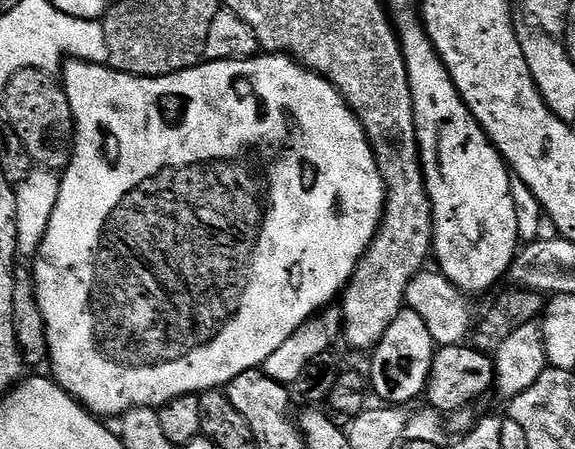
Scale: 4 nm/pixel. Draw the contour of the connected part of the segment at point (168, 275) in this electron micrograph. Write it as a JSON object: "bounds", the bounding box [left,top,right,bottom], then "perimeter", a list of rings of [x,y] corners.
{"bounds":[34,53,384,417],"perimeter":[[[257,53],[257,54],[255,54],[255,55],[253,55],[253,56],[252,56],[252,58],[251,58],[251,59],[227,59],[227,60],[226,60],[226,61],[218,61],[218,60],[217,60],[217,59],[214,59],[214,60],[211,60],[211,61],[201,61],[201,62],[199,62],[199,63],[197,63],[197,64],[196,64],[196,66],[195,66],[195,67],[191,67],[191,68],[190,68],[190,69],[186,69],[186,70],[185,70],[185,71],[179,71],[179,72],[178,72],[178,73],[174,73],[174,74],[173,74],[173,75],[163,75],[163,76],[162,76],[162,77],[142,77],[142,76],[141,76],[141,75],[131,75],[131,74],[130,74],[130,73],[126,73],[126,72],[125,72],[125,71],[115,71],[115,70],[114,70],[114,69],[113,69],[113,67],[111,67],[111,65],[105,65],[105,64],[102,64],[102,63],[87,63],[87,62],[86,62],[86,61],[82,61],[82,60],[81,60],[81,59],[68,59],[68,60],[67,60],[67,62],[65,62],[65,63],[64,63],[64,64],[63,64],[63,67],[62,67],[62,76],[63,76],[63,75],[64,75],[64,79],[63,79],[63,78],[62,78],[62,86],[63,86],[63,89],[64,89],[64,92],[65,92],[65,93],[66,93],[66,97],[67,97],[67,98],[68,98],[68,100],[69,100],[69,101],[70,101],[70,109],[71,109],[71,110],[72,110],[72,112],[73,112],[73,113],[74,113],[74,121],[75,121],[75,122],[76,122],[76,143],[75,143],[75,144],[74,144],[74,145],[73,145],[73,146],[72,146],[72,159],[71,159],[71,161],[70,161],[70,162],[68,162],[68,166],[67,166],[67,167],[65,167],[65,168],[64,168],[64,170],[63,170],[63,172],[62,172],[62,178],[61,178],[61,179],[60,179],[60,192],[59,192],[59,193],[58,193],[58,201],[57,201],[57,202],[56,202],[56,204],[55,204],[55,205],[54,205],[54,213],[53,213],[53,214],[52,214],[52,216],[51,216],[51,217],[50,217],[50,225],[49,225],[49,226],[48,226],[48,228],[47,228],[47,229],[46,229],[46,237],[45,237],[45,238],[44,238],[44,240],[43,240],[43,241],[42,241],[42,245],[41,245],[41,246],[40,246],[40,250],[39,250],[39,252],[38,252],[38,254],[37,254],[37,255],[36,255],[36,256],[35,256],[35,259],[34,259],[34,262],[36,262],[36,267],[35,267],[35,266],[34,266],[34,282],[35,282],[35,285],[36,285],[36,296],[37,296],[37,297],[38,297],[38,305],[39,305],[39,306],[40,306],[40,309],[41,309],[41,311],[42,311],[42,317],[43,317],[43,318],[44,318],[44,321],[45,321],[45,323],[46,323],[46,337],[47,337],[47,338],[48,338],[48,363],[49,363],[49,364],[50,364],[50,368],[51,368],[51,367],[52,367],[52,371],[51,371],[51,370],[50,370],[50,375],[51,375],[51,378],[53,378],[53,379],[55,379],[55,381],[56,381],[56,383],[57,383],[57,385],[59,385],[59,387],[61,387],[61,389],[62,389],[62,390],[64,390],[64,391],[65,391],[65,392],[66,392],[66,393],[70,393],[70,394],[71,394],[71,395],[72,395],[72,396],[74,396],[74,397],[75,397],[75,399],[77,399],[77,400],[78,400],[78,402],[79,402],[79,403],[81,403],[81,405],[83,405],[83,406],[84,406],[84,407],[86,407],[86,408],[88,408],[88,410],[89,410],[89,411],[91,411],[91,412],[92,412],[92,414],[93,414],[93,415],[95,415],[95,416],[97,416],[97,417],[108,417],[108,416],[104,416],[104,415],[116,415],[116,416],[115,416],[115,417],[120,417],[120,416],[123,416],[123,414],[124,414],[124,412],[126,412],[126,411],[133,411],[133,409],[134,409],[134,408],[135,408],[135,407],[150,407],[150,408],[153,408],[153,409],[159,409],[159,408],[160,408],[160,407],[161,407],[161,406],[162,406],[162,405],[163,405],[163,404],[164,404],[164,403],[165,403],[165,402],[166,402],[166,401],[170,401],[170,400],[171,400],[171,399],[173,399],[173,398],[174,398],[174,397],[182,397],[182,396],[183,396],[183,395],[194,395],[194,394],[197,394],[197,393],[203,393],[203,392],[206,392],[206,391],[211,391],[211,390],[213,390],[213,389],[220,389],[220,388],[223,388],[223,387],[224,387],[224,386],[225,386],[225,385],[226,385],[226,384],[227,384],[227,383],[228,383],[228,382],[230,382],[230,380],[232,380],[232,379],[233,379],[233,378],[234,378],[234,377],[238,377],[238,373],[246,373],[246,372],[247,372],[247,371],[254,371],[254,370],[257,370],[257,369],[260,369],[260,368],[263,368],[263,365],[264,365],[264,362],[265,362],[265,361],[267,361],[267,359],[268,359],[268,358],[269,358],[269,357],[270,357],[270,353],[274,353],[274,349],[278,349],[278,345],[282,345],[282,344],[284,344],[284,343],[285,343],[285,341],[286,341],[286,337],[290,337],[290,336],[291,336],[291,335],[292,335],[292,334],[294,334],[294,332],[295,332],[295,331],[296,331],[296,330],[297,330],[297,329],[299,329],[299,327],[301,327],[301,326],[302,326],[302,325],[303,325],[303,323],[306,323],[306,322],[308,322],[308,320],[309,320],[309,319],[311,319],[311,318],[313,318],[313,316],[315,316],[315,315],[316,315],[316,314],[317,314],[317,312],[319,312],[319,311],[320,311],[320,310],[321,310],[321,309],[324,309],[324,308],[326,308],[326,307],[328,307],[328,306],[329,306],[329,304],[331,304],[331,303],[332,303],[332,302],[333,302],[333,300],[335,300],[335,299],[332,299],[332,298],[334,298],[334,297],[335,297],[335,295],[336,295],[336,298],[337,298],[337,296],[339,296],[339,295],[340,295],[340,294],[341,294],[341,292],[343,292],[343,290],[344,290],[344,288],[345,288],[345,287],[346,287],[346,286],[347,286],[347,283],[348,283],[348,281],[349,281],[349,279],[350,279],[350,277],[351,277],[351,276],[352,276],[352,274],[353,274],[353,273],[354,273],[354,269],[355,269],[355,268],[356,268],[356,267],[357,267],[357,265],[358,265],[358,264],[360,264],[360,258],[362,258],[362,257],[363,257],[363,256],[364,256],[364,254],[365,254],[365,253],[366,253],[366,249],[367,249],[367,248],[368,248],[368,247],[369,247],[369,246],[370,246],[370,245],[371,245],[371,244],[372,244],[372,242],[373,242],[373,241],[374,241],[374,237],[375,237],[375,236],[376,236],[376,231],[377,231],[377,229],[379,229],[379,228],[380,228],[380,218],[381,218],[381,217],[383,217],[383,215],[384,215],[384,182],[383,182],[383,181],[382,181],[382,173],[381,173],[381,172],[380,172],[380,170],[379,170],[379,169],[378,169],[378,165],[377,165],[377,164],[376,164],[376,154],[374,154],[374,153],[373,153],[373,152],[372,152],[372,147],[371,147],[371,146],[370,146],[370,144],[369,144],[369,143],[368,143],[368,134],[366,134],[366,133],[365,133],[365,131],[364,131],[364,126],[362,126],[362,124],[360,124],[360,119],[359,119],[359,117],[358,117],[358,116],[356,116],[356,114],[354,114],[354,113],[353,113],[353,112],[352,112],[352,111],[351,111],[351,110],[350,110],[350,109],[349,109],[349,108],[348,108],[348,103],[347,103],[347,102],[346,102],[346,101],[345,101],[345,99],[344,99],[344,98],[343,98],[343,97],[341,97],[341,96],[340,96],[340,90],[339,90],[339,89],[337,89],[337,88],[336,88],[336,86],[334,86],[334,85],[333,85],[333,84],[332,84],[332,83],[331,83],[331,82],[330,82],[330,80],[329,80],[329,79],[326,79],[326,78],[324,78],[324,76],[323,76],[323,75],[319,75],[319,73],[317,73],[317,72],[316,72],[316,71],[311,71],[311,69],[309,69],[309,67],[305,67],[305,66],[304,66],[304,64],[303,64],[303,63],[298,63],[298,62],[296,62],[296,60],[295,60],[295,59],[293,59],[293,58],[292,58],[292,56],[291,56],[291,55],[277,55],[277,54],[275,54],[275,53]]]}

